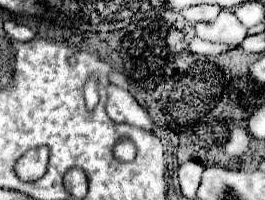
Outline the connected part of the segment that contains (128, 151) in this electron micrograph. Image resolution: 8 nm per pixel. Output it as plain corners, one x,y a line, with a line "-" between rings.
120,139
116,143
116,149
114,149
114,157
118,161
132,161
136,157
136,147
130,139

